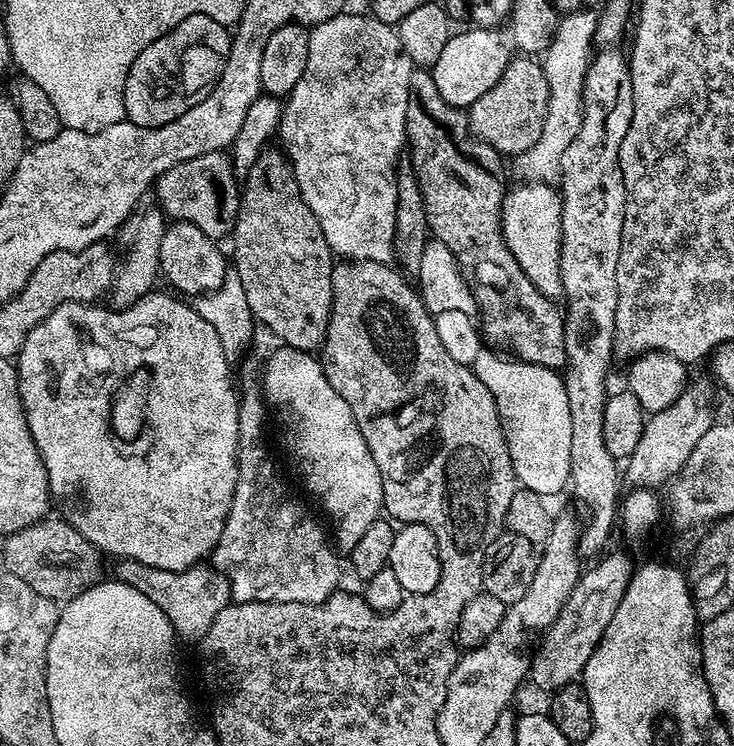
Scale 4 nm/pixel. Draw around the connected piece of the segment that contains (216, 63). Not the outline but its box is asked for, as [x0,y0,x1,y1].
[124,14,231,128]

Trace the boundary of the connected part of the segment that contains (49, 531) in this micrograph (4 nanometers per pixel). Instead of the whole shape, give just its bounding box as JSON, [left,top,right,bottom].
[3,518,105,602]

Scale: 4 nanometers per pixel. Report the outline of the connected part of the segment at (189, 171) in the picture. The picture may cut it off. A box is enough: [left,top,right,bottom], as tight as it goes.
[154,151,241,242]

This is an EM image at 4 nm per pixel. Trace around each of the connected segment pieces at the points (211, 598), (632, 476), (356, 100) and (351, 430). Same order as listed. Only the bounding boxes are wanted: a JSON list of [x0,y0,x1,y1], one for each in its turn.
[[115,558,230,642],[626,382,713,490],[278,14,404,264],[263,346,384,554]]

